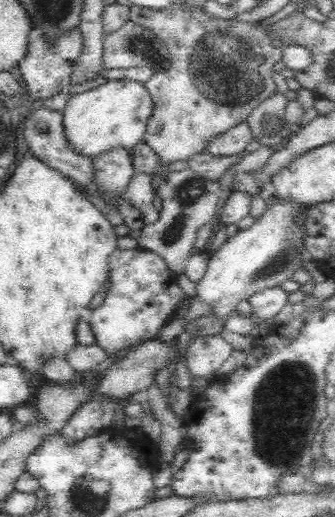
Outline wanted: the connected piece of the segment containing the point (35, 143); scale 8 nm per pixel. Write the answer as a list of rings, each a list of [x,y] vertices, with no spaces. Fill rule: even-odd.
[[[48,103],[36,110],[32,110],[26,118],[26,126],[22,129],[21,134],[24,135],[28,150],[50,168],[54,168],[60,172],[65,178],[74,181],[78,186],[86,187],[86,190],[92,195],[95,195],[97,188],[93,182],[93,160],[90,157],[80,155],[72,149],[70,145],[66,146],[64,140],[64,127],[63,127],[63,112],[51,110]]]

